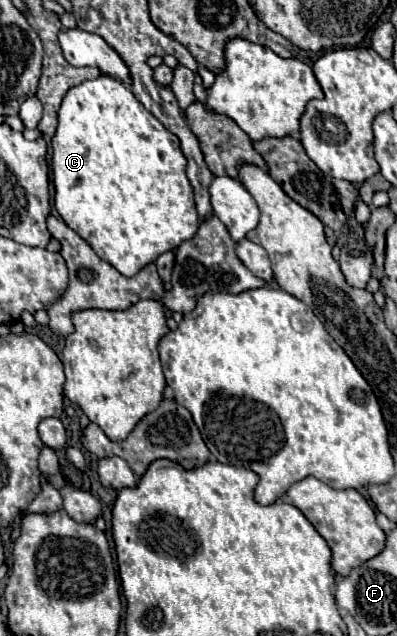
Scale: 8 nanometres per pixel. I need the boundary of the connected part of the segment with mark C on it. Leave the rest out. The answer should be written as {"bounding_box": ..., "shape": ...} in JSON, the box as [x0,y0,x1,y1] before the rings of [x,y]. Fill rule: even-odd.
{"bounding_box":[52,74,198,276],"shape":[[[100,74],[94,80],[86,80],[74,88],[68,90],[68,94],[62,100],[60,106],[60,114],[58,114],[58,130],[52,138],[52,174],[54,174],[54,188],[56,188],[56,196],[54,196],[54,206],[58,210],[58,214],[64,218],[64,222],[76,232],[80,234],[90,246],[92,250],[106,262],[110,262],[120,274],[124,276],[134,276],[138,274],[146,264],[154,262],[160,254],[168,252],[168,250],[176,250],[178,244],[190,240],[190,236],[194,236],[194,232],[198,230],[198,212],[196,212],[196,204],[194,204],[194,190],[192,184],[186,178],[186,156],[180,150],[178,138],[166,130],[138,100],[136,96],[130,92],[128,86],[124,86],[118,78],[108,76],[108,74]]]}

